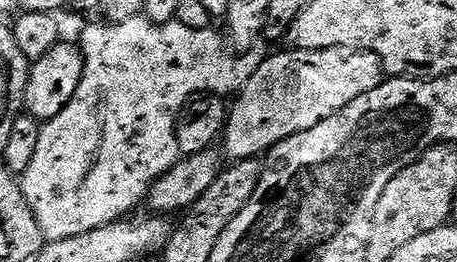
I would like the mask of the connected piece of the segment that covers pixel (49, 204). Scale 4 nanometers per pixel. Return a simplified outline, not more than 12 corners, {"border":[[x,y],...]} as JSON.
{"border":[[138,17],[79,40],[19,195],[50,242],[126,218],[197,93],[265,58]]}

